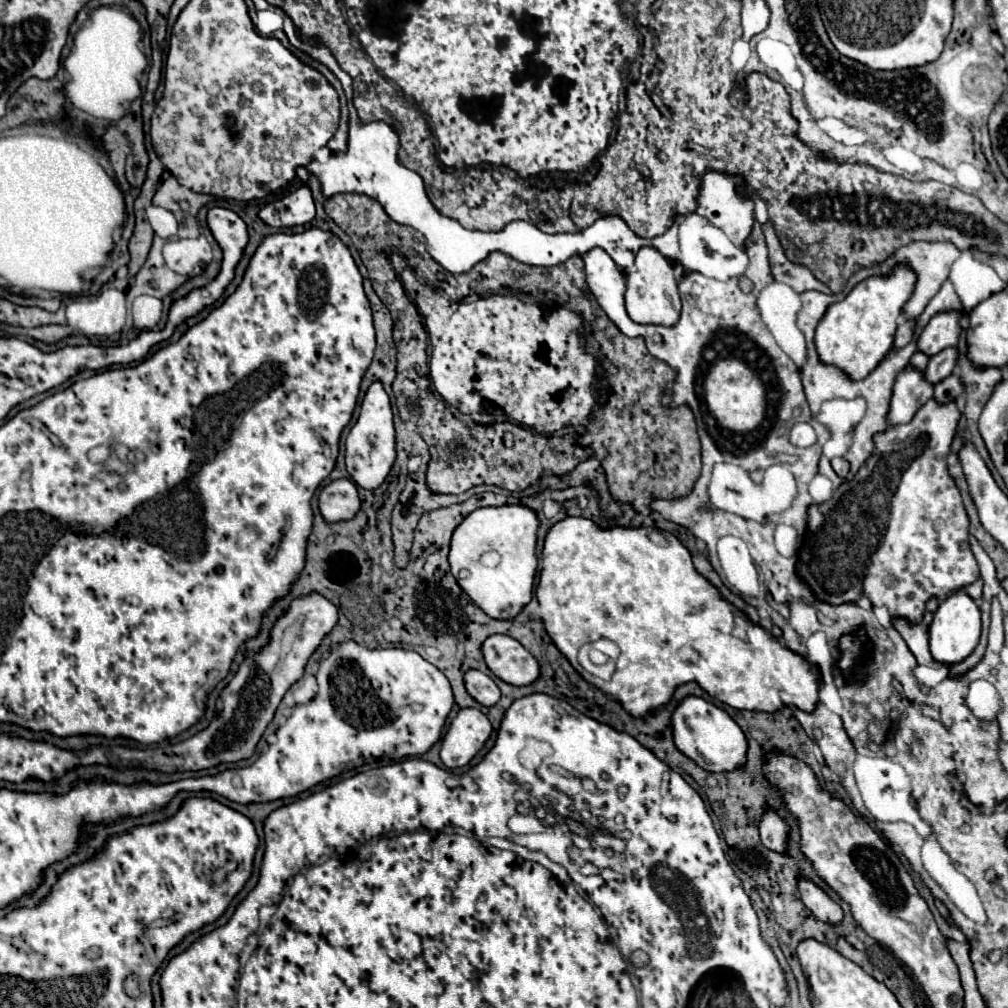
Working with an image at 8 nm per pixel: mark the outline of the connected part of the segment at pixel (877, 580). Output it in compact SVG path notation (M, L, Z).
M929 399L921 409L919 413L915 413L915 417L911 419L911 423L907 425L895 425L883 433L879 433L879 437L875 437L875 451L877 451L877 457L875 453L867 459L865 467L859 469L859 473L851 479L851 481L845 481L837 491L835 495L825 501L825 503L819 503L819 505L813 505L809 507L809 533L805 533L805 539L803 539L803 545L799 549L799 559L797 559L797 571L799 575L807 581L807 585L813 589L813 593L821 599L821 601L827 601L831 605L841 605L841 603L851 603L851 601L857 601L861 595L869 597L873 607L877 605L887 605L891 615L903 615L907 617L909 621L919 621L923 617L923 611L925 611L925 603L929 597L939 597L939 601L943 601L947 597L947 593L951 591L957 591L969 583L973 583L977 577L979 577L979 567L977 567L977 561L969 549L969 519L967 519L967 513L965 513L965 507L963 507L963 501L961 501L961 493L955 485L955 481L951 479L951 475L947 473L947 455L949 455L949 449L951 449L951 443L953 443L953 437L955 437L955 431L957 431L957 425L959 425L959 419L961 419L961 413L959 413L959 407L955 401L947 401L947 403L937 403L935 399Z

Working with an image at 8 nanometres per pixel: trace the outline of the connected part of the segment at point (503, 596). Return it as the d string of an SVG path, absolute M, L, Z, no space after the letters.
M527 505L483 507L467 515L451 539L451 573L461 589L495 619L513 619L529 601L537 573L537 513Z

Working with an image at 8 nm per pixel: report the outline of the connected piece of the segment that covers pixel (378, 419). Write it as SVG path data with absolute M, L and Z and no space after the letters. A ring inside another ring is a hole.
M373 381L363 397L359 419L351 427L345 441L345 447L347 447L347 451L345 451L346 469L349 471L351 479L363 489L377 489L385 481L385 477L389 475L389 471L393 467L393 461L395 461L393 418L389 395L385 393L381 381Z

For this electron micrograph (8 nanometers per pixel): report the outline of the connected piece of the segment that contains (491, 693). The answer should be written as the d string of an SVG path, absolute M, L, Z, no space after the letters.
M469 669L465 675L463 675L463 681L465 681L465 689L467 693L481 705L485 707L493 707L497 701L499 701L499 687L495 685L495 681L477 671L477 669Z

